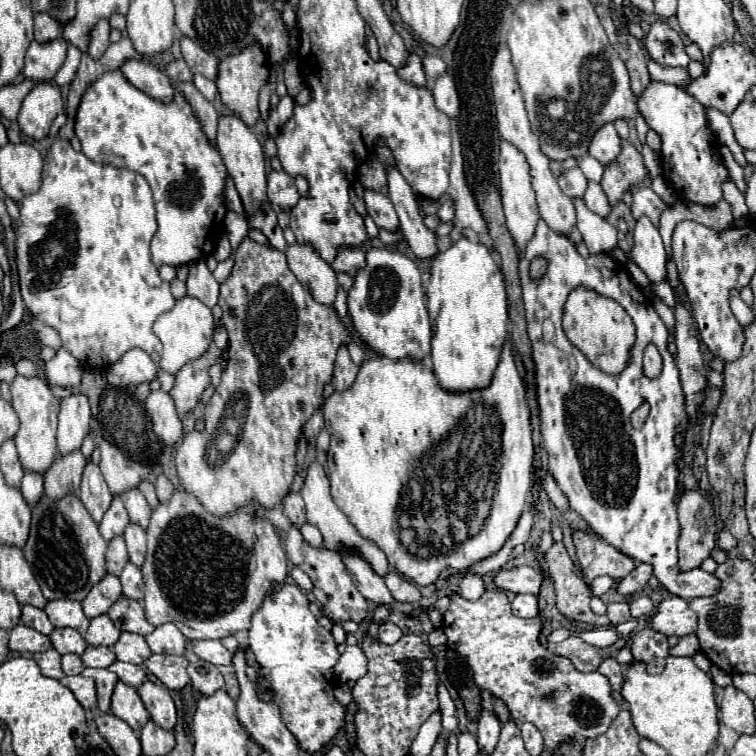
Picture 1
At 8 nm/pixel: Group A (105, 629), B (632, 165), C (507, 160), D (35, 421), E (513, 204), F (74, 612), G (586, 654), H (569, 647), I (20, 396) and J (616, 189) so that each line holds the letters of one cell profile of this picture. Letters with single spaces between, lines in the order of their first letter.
A
B J
C E
D I
F
G H

